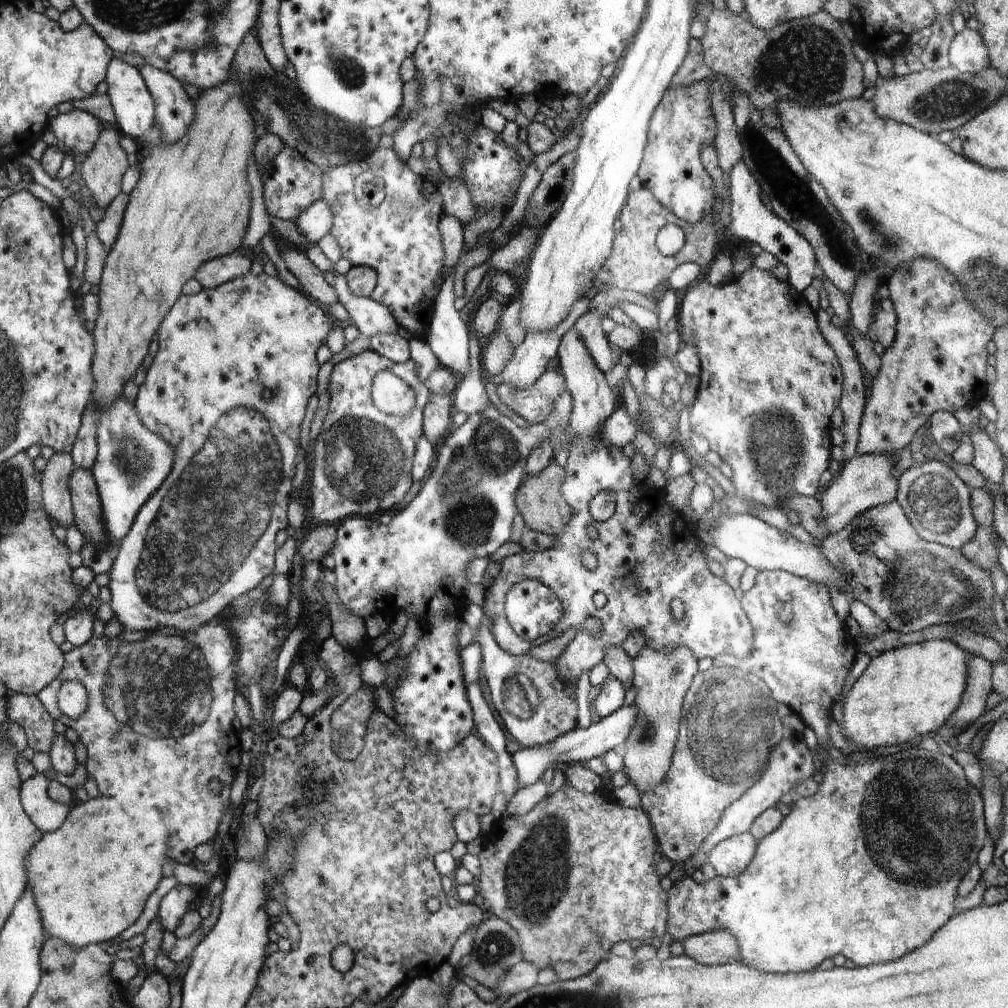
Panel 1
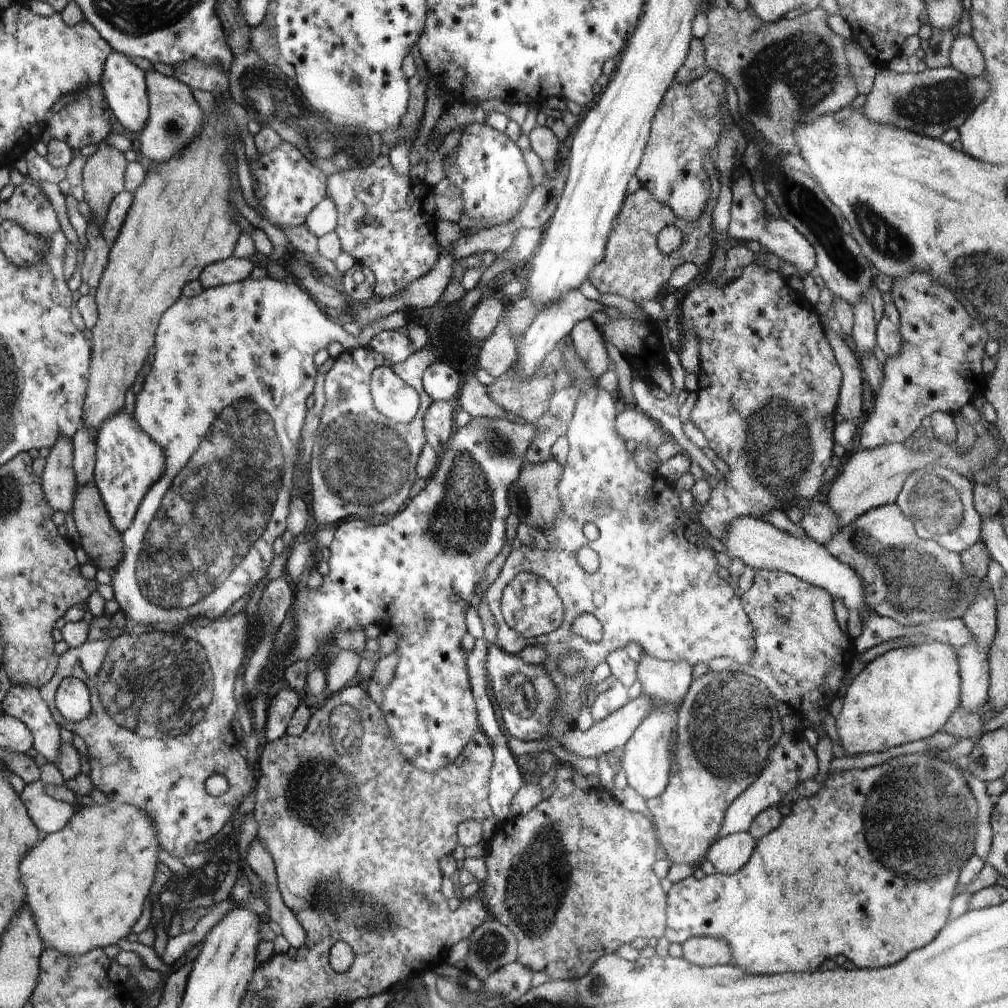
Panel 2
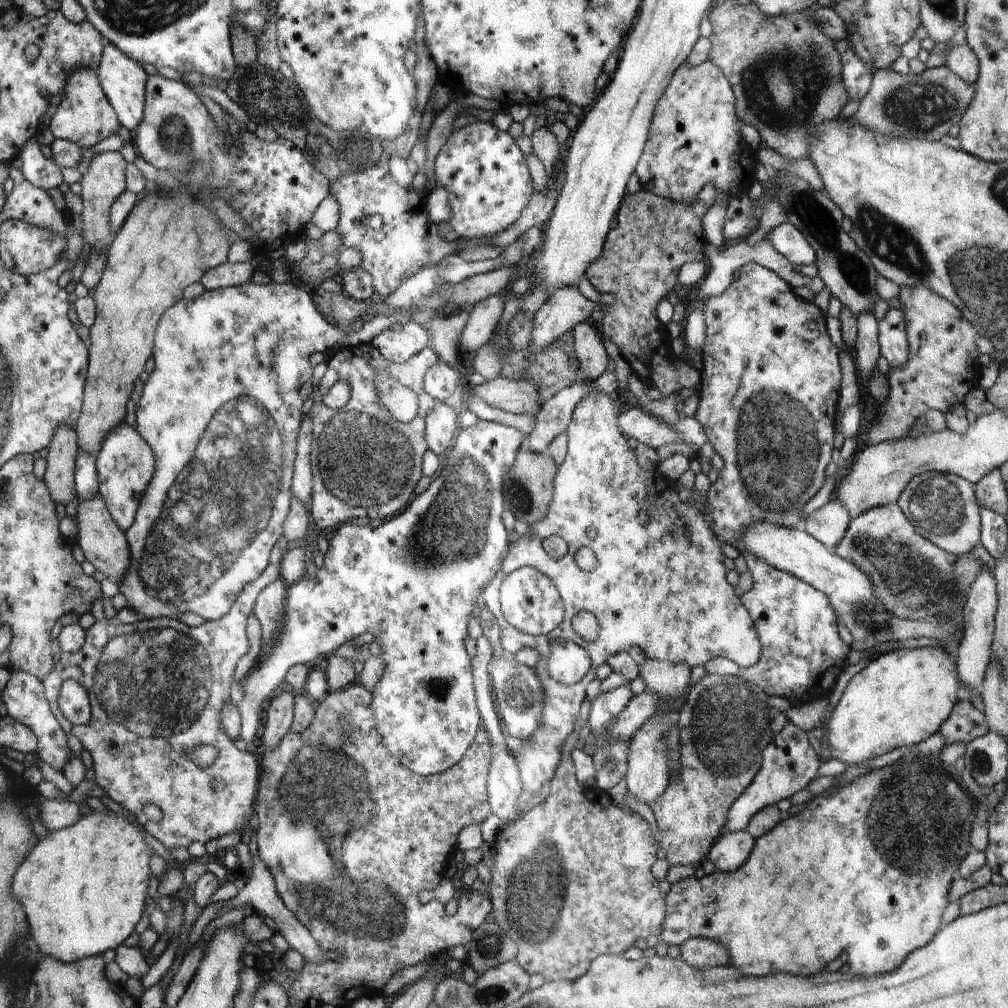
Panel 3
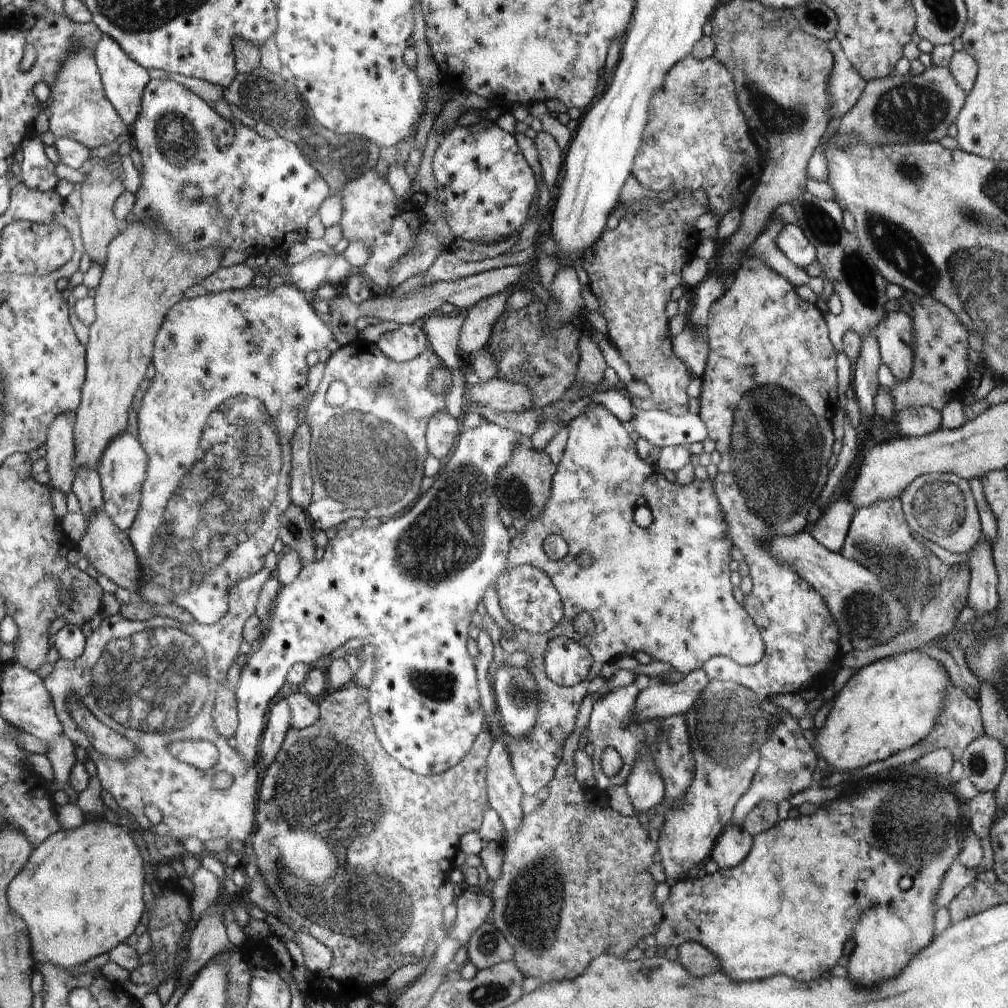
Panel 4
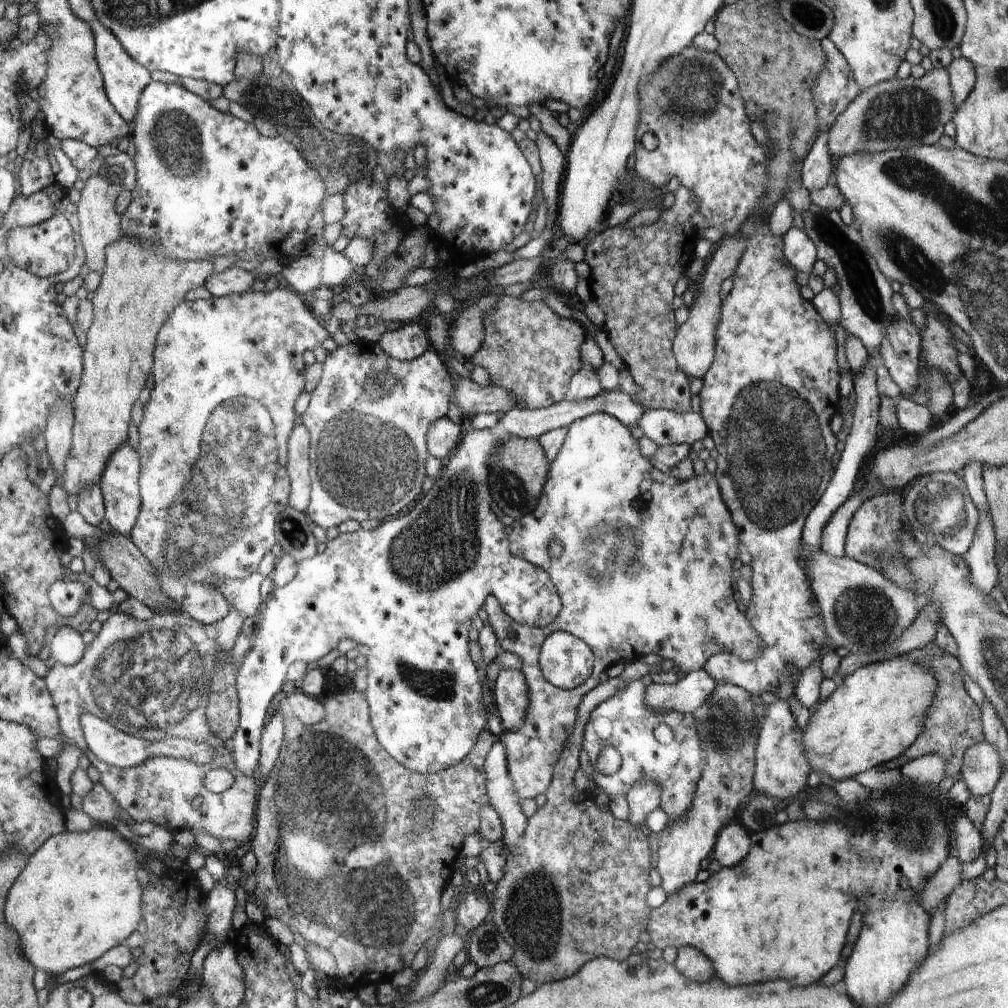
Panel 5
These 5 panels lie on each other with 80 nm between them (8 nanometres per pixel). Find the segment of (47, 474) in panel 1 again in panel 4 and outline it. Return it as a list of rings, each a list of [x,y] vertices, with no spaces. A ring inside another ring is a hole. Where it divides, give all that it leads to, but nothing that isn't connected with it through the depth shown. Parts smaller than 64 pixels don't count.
[[[64,412],[50,427],[47,435],[46,461],[51,488],[68,495],[74,491],[75,481],[75,412]]]

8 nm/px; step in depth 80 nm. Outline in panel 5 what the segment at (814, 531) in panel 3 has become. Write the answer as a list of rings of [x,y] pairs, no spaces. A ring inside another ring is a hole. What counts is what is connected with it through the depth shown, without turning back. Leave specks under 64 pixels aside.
[[[864,486],[860,492],[852,494],[848,501],[836,510],[835,514],[832,514],[831,520],[828,520],[827,526],[824,526],[820,542],[820,547],[826,554],[830,554],[834,558],[845,556],[845,538],[850,522],[856,510],[869,498],[870,488]]]

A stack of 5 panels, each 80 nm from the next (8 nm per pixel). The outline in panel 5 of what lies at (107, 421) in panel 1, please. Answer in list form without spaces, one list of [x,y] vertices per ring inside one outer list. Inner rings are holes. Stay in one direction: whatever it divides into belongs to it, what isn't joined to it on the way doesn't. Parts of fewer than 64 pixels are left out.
[[[126,442],[116,452],[112,452],[107,467],[99,480],[100,490],[103,493],[106,505],[106,520],[104,525],[111,531],[128,536],[136,525],[141,510],[139,496],[140,464],[138,452]]]

